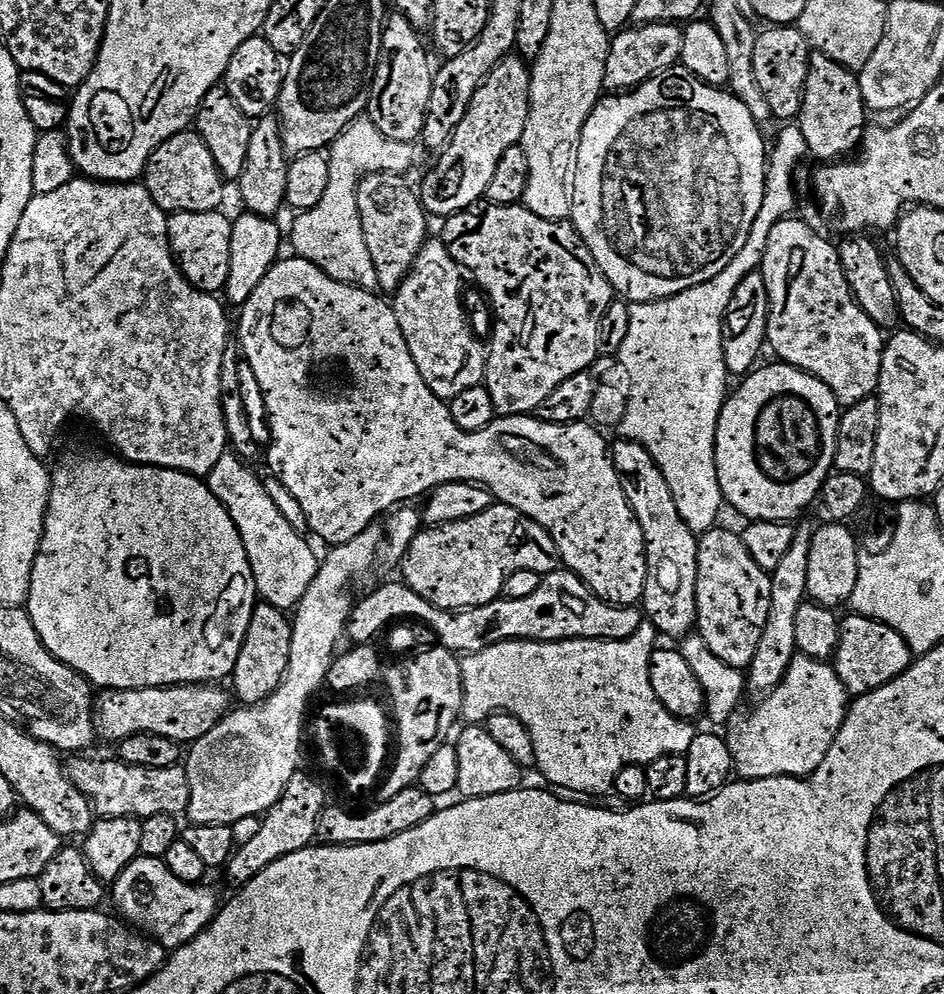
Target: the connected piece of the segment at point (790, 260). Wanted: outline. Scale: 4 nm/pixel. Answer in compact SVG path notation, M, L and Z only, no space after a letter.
M780 220L768 239L762 275L768 290L768 339L779 359L799 372L818 378L835 394L841 405L851 406L869 399L880 387L880 367L886 336L861 310L842 270L840 248L819 236L804 220Z

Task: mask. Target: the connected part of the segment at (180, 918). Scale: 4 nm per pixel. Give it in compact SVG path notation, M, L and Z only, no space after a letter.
M149 856L133 860L116 884L117 890L120 890L123 919L165 950L186 947L190 941L199 938L216 919L216 896L204 887L182 882L182 878L174 878L163 859L152 860Z

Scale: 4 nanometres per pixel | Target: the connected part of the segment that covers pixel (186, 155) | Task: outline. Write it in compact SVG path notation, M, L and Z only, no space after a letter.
M195 130L174 134L150 154L142 177L144 189L166 214L173 212L215 212L224 200L224 175L214 162L214 154Z

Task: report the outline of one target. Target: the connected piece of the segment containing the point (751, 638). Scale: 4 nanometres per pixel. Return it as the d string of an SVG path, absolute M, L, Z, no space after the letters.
M723 526L703 533L699 537L700 554L698 562L698 586L696 597L700 619L698 628L706 646L722 662L741 670L747 669L758 654L758 646L764 637L768 619L772 614L772 577L750 558L750 550L746 550L743 535L727 532Z

